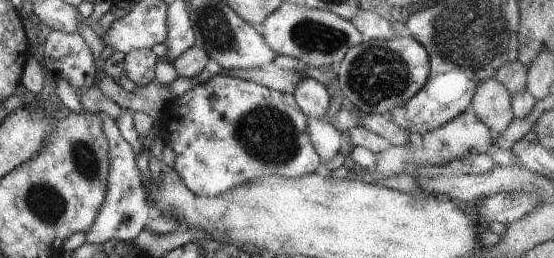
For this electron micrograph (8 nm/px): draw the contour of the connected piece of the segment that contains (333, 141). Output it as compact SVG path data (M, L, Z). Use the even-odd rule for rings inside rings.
M308 117L308 134L314 149L324 163L340 153L343 138L328 117L320 117L320 119Z

